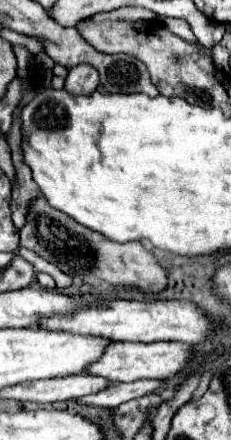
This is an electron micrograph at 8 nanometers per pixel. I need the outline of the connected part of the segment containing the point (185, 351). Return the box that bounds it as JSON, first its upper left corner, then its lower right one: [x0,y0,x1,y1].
[85,342,191,382]

